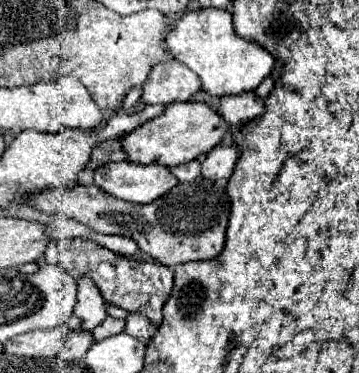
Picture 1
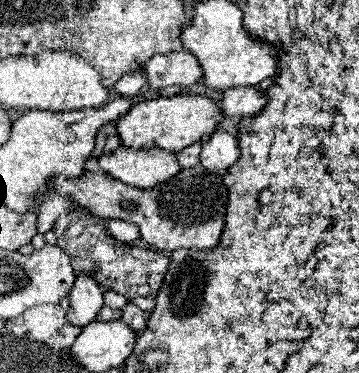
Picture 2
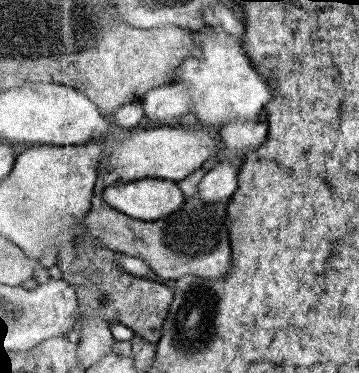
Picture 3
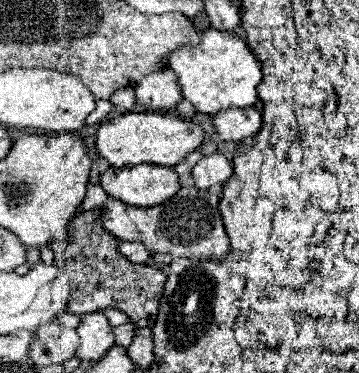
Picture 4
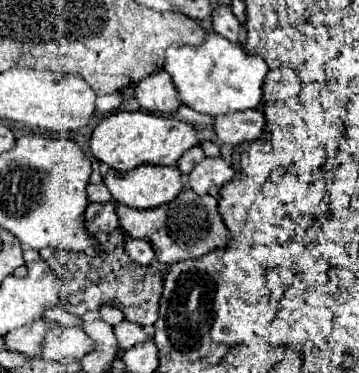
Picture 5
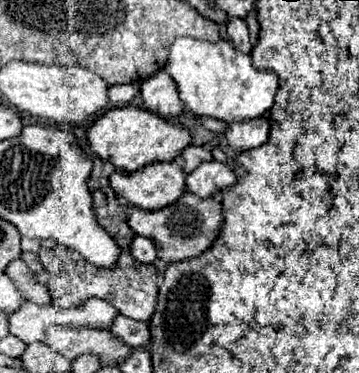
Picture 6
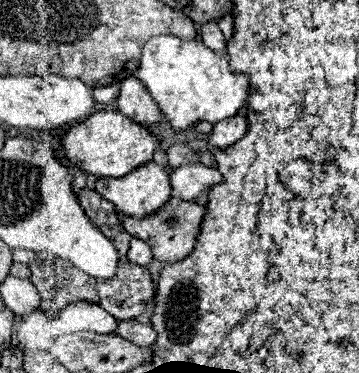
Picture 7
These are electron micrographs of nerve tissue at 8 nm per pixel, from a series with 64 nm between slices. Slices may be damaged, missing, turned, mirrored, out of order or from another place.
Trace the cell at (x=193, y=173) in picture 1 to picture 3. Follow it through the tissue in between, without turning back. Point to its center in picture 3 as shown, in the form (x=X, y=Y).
(x=189, y=186)

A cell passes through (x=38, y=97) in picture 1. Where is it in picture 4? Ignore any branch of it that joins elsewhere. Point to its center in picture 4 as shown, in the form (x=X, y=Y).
(x=45, y=99)

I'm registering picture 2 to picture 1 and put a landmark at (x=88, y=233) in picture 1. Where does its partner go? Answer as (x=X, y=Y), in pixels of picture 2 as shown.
(x=88, y=215)

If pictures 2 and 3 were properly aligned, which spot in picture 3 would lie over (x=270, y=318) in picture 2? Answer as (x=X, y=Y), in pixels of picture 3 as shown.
(x=278, y=345)

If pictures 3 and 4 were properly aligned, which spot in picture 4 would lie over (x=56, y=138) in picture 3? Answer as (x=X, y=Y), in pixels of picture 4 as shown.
(x=50, y=124)

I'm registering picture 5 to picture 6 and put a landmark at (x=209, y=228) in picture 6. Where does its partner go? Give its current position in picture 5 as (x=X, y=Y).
(x=210, y=227)

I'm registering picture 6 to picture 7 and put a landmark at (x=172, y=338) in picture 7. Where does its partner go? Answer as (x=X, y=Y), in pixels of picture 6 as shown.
(x=175, y=338)

